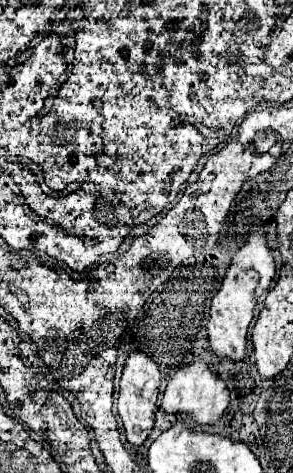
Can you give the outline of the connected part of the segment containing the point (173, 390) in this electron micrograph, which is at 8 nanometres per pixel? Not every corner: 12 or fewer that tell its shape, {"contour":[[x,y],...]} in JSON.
{"contour":[[203,360],[179,368],[163,394],[167,414],[213,426],[229,406],[225,382]]}

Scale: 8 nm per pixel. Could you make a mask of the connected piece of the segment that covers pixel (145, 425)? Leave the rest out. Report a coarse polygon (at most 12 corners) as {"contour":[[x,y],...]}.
{"contour":[[147,354],[125,362],[117,414],[129,444],[151,434],[161,372]]}

